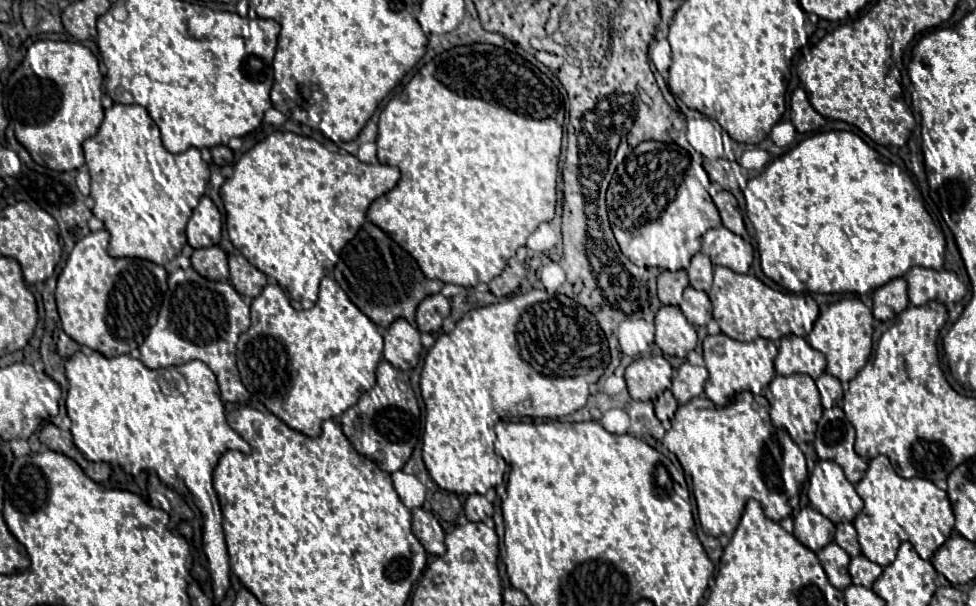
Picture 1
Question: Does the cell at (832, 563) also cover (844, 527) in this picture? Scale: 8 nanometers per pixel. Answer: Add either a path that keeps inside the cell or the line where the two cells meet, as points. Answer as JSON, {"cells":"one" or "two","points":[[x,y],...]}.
{"cells":"two","points":[[834,541],[851,557]]}

